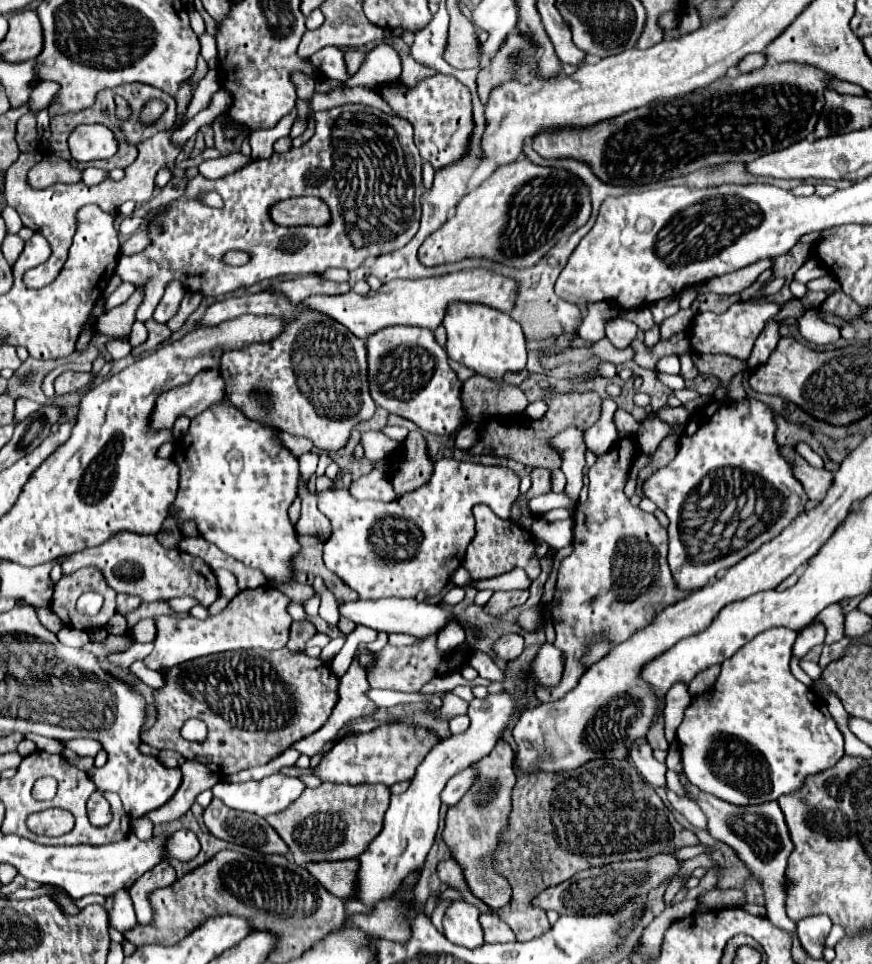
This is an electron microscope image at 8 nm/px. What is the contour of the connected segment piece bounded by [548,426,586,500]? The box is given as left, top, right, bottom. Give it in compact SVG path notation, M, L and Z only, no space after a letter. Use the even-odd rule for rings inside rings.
M576 426L562 430L560 434L556 434L550 442L548 442L562 458L562 466L560 470L564 472L568 484L566 484L566 494L570 494L570 498L578 500L578 494L582 490L582 468L586 464L586 442L584 442L584 432L578 430Z

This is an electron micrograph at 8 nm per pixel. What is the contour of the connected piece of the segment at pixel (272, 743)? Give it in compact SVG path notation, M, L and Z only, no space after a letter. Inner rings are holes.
M288 648L274 652L236 650L196 658L166 672L164 688L154 692L158 722L150 730L142 732L142 742L156 750L168 748L180 752L186 760L198 760L206 764L210 770L218 770L214 772L218 776L230 776L252 766L268 764L270 760L280 756L290 744L320 730L340 700L338 684L340 678L338 674L334 674L330 662L322 662L322 658L308 658L304 654L294 654ZM190 718L206 722L208 736L204 742L188 742L180 736L180 728Z

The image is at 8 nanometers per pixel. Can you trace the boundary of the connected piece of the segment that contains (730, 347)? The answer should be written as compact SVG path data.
M736 302L726 312L700 312L690 326L690 348L696 354L730 354L740 360L748 360L752 346L762 332L766 320L780 312L780 304L774 302Z

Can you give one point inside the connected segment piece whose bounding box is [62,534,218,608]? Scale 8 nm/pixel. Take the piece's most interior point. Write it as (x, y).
(133, 564)

